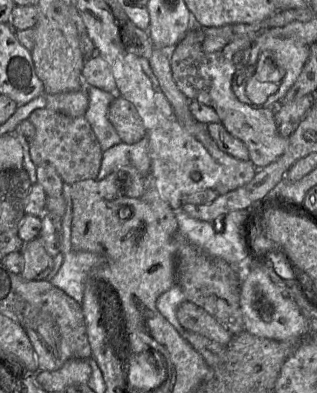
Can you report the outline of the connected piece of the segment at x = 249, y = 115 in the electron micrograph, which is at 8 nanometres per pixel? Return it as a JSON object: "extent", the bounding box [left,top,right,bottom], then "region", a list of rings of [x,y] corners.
{"extent":[171,23,288,169],"region":[[[192,23],[175,48],[171,48],[171,69],[179,90],[189,99],[212,107],[226,130],[241,140],[248,149],[250,161],[257,169],[276,161],[286,150],[288,138],[279,134],[273,108],[252,108],[238,100],[232,91],[232,78],[236,71],[234,56],[250,49],[249,38],[238,38],[216,52],[203,50],[203,27]]]}

